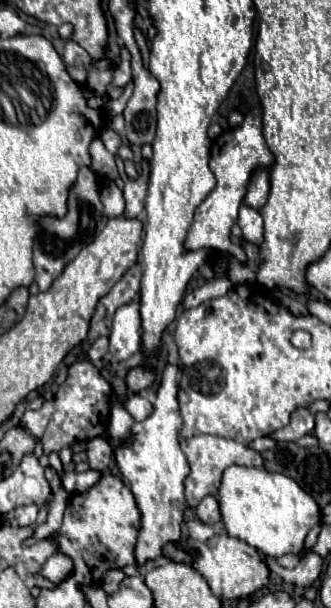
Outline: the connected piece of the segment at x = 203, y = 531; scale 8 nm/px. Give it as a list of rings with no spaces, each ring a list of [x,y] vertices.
[[[188,520],[184,526],[188,528],[190,538],[194,538],[194,540],[206,542],[208,538],[212,538],[212,536],[214,536],[214,530],[212,530],[208,524],[202,524],[200,520]]]

